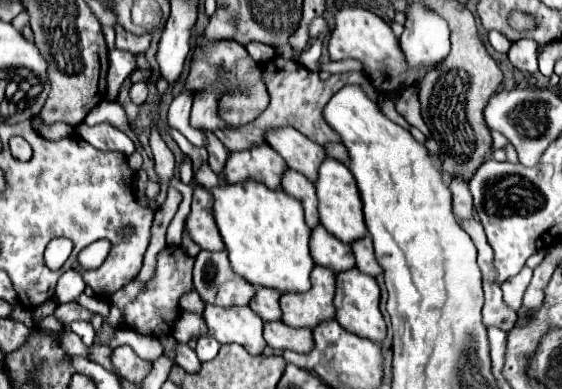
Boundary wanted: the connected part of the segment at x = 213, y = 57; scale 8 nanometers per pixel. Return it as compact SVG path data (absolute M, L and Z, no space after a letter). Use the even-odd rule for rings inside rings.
M204 36L198 38L198 48L194 52L190 74L184 82L182 90L188 92L200 92L208 86L216 84L216 78L222 78L226 92L218 102L218 114L222 120L226 120L230 126L244 126L252 122L262 110L266 108L266 86L262 82L262 70L258 70L258 64L246 54L246 48L240 46L234 40L220 40L220 42L208 42Z

